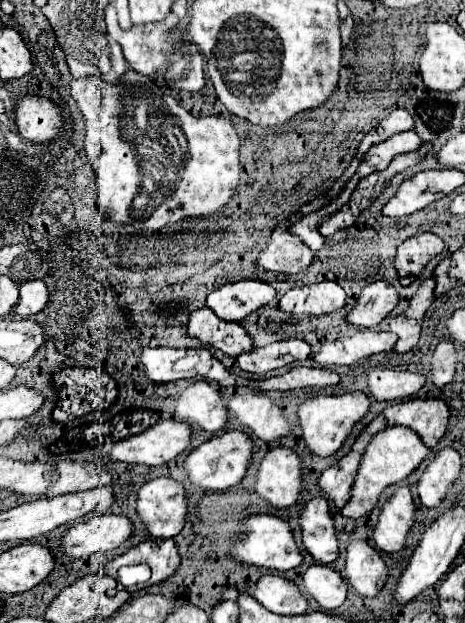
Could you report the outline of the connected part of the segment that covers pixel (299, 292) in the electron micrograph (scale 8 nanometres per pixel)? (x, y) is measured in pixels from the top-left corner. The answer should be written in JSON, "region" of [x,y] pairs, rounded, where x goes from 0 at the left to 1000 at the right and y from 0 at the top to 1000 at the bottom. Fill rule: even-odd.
{"region":[[[684,453],[619,465],[598,494],[624,504],[705,504],[735,494],[744,469],[723,453]]]}

